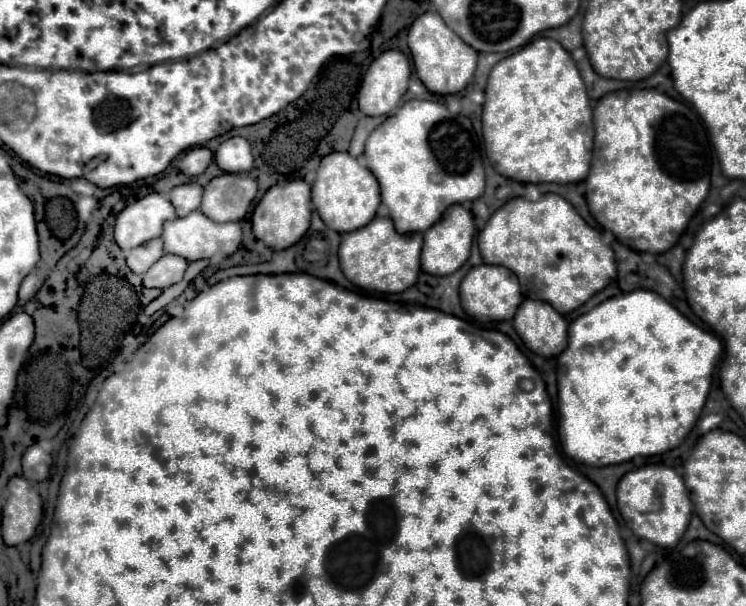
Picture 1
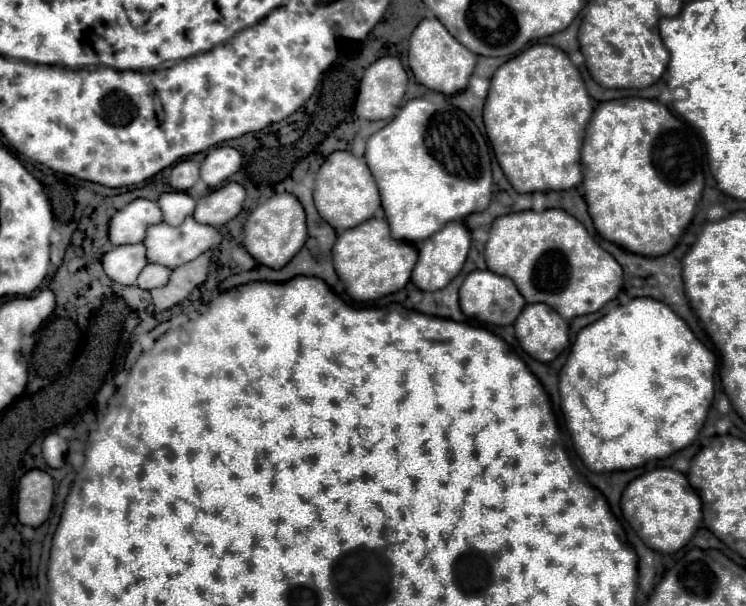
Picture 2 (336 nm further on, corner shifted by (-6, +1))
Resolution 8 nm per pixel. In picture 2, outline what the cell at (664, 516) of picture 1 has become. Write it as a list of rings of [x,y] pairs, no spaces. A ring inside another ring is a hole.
[[[656,468],[626,486],[622,492],[622,514],[646,546],[672,554],[684,548],[698,530],[702,520],[702,502],[682,472],[672,468]]]

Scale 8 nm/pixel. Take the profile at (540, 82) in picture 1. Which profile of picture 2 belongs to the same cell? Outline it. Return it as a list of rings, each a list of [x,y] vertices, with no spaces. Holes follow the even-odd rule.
[[[532,44],[494,72],[484,104],[484,126],[492,142],[496,160],[518,194],[568,190],[582,182],[580,148],[592,110],[592,100],[586,92],[578,68],[556,46]]]

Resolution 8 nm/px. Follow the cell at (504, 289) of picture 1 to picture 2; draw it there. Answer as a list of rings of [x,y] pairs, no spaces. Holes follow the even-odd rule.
[[[474,270],[466,276],[466,280],[460,286],[460,308],[468,318],[474,318],[484,324],[496,324],[496,326],[508,326],[514,324],[520,310],[526,306],[524,298],[516,290],[514,282],[506,276],[498,276],[490,270]]]

